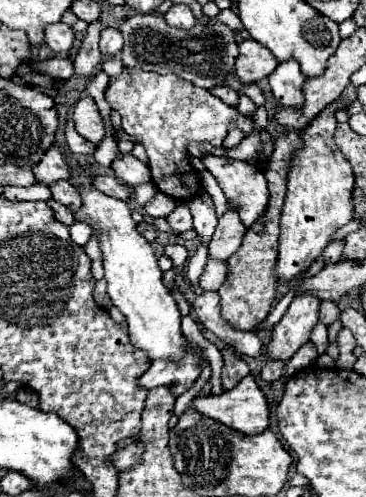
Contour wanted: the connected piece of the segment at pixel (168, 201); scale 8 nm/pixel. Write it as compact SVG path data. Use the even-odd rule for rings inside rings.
M156 193L156 197L146 203L144 213L150 217L168 217L174 207L176 207L176 201L172 197L166 197L164 193Z

